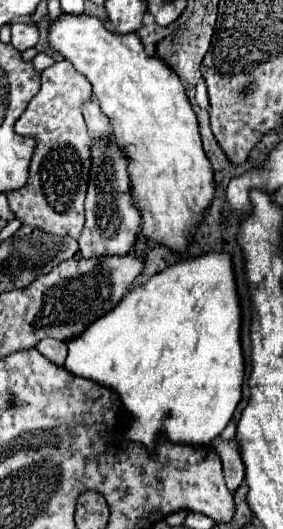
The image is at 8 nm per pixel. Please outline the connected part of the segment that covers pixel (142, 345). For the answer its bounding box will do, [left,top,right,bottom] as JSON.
[64,253,244,443]

